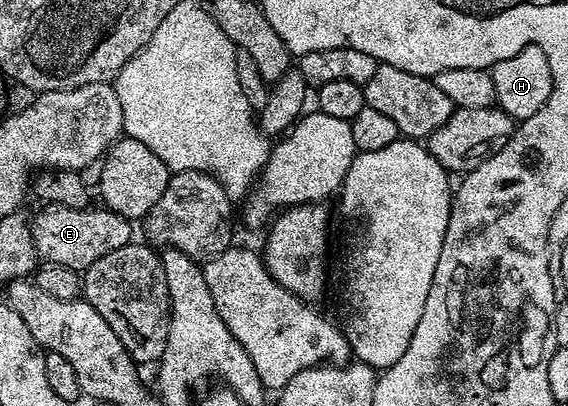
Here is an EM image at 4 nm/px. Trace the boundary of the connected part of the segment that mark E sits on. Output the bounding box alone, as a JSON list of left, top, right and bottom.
[31,204,134,273]

